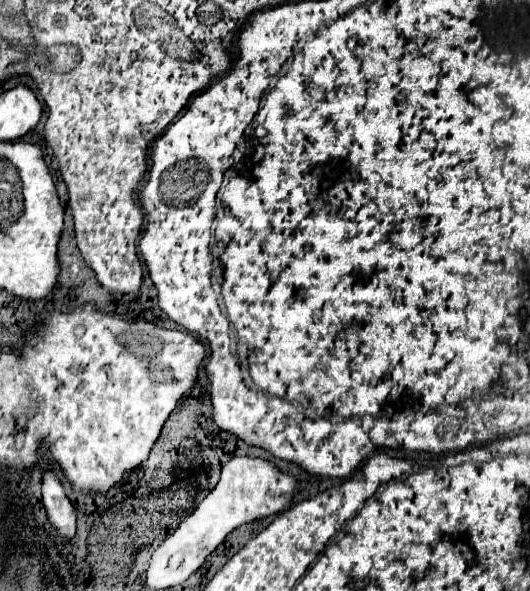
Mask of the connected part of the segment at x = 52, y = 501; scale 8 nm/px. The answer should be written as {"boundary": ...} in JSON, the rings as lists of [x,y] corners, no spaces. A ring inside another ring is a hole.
{"boundary":[[[44,470],[42,474],[42,500],[52,526],[60,536],[72,538],[76,532],[76,510],[54,470]]]}

